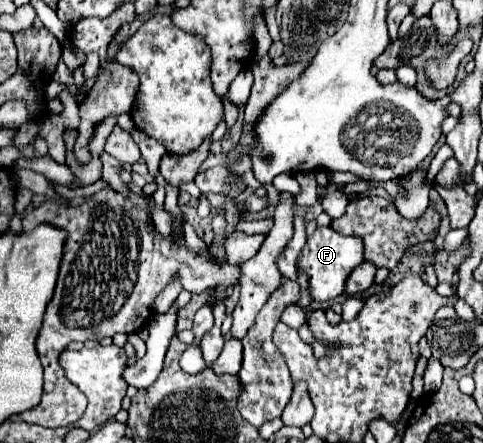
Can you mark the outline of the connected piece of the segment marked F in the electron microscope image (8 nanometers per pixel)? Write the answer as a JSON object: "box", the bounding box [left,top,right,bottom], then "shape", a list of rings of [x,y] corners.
{"box":[296,227,364,303],"shape":[[[316,227],[312,235],[306,237],[306,245],[300,251],[300,257],[296,261],[296,267],[308,275],[310,281],[310,297],[318,303],[336,299],[344,295],[344,283],[352,269],[364,261],[364,245],[356,237],[344,237],[330,227]]]}

